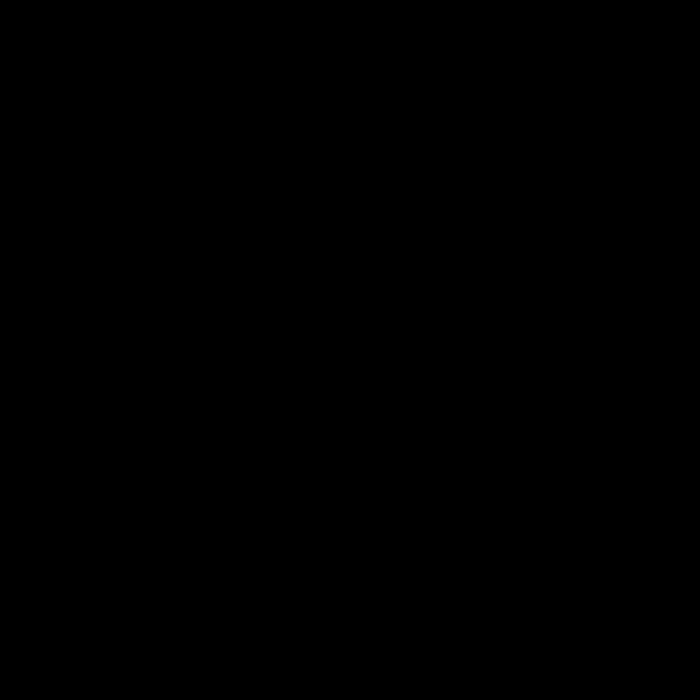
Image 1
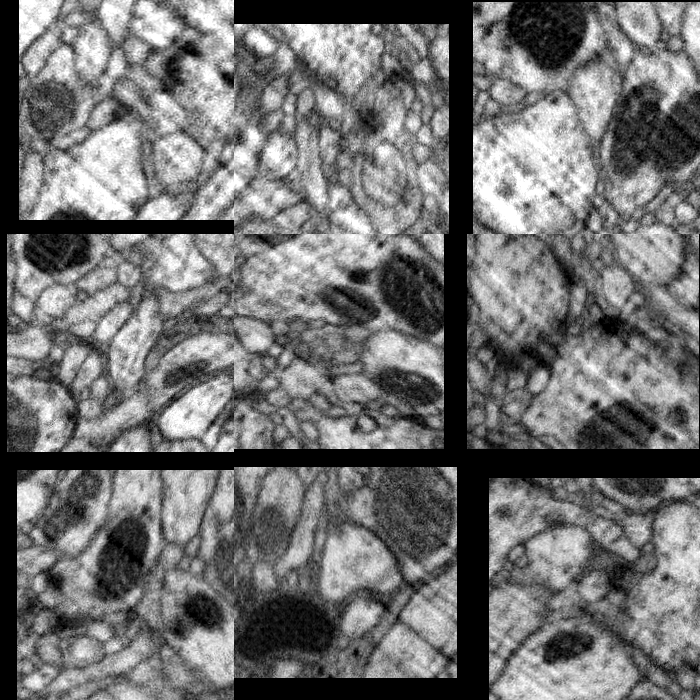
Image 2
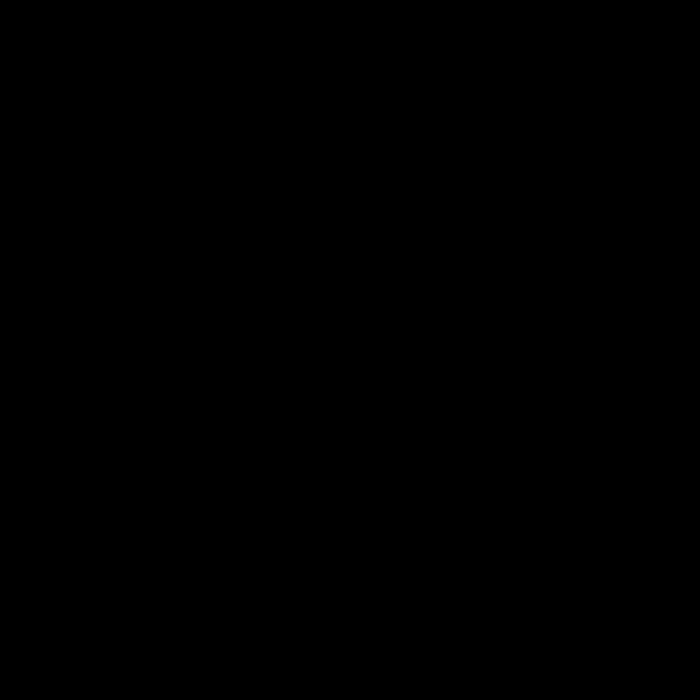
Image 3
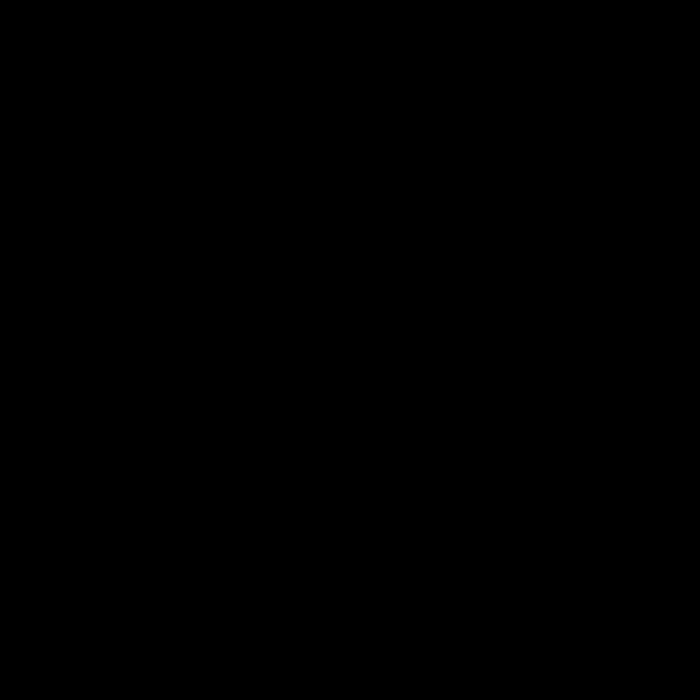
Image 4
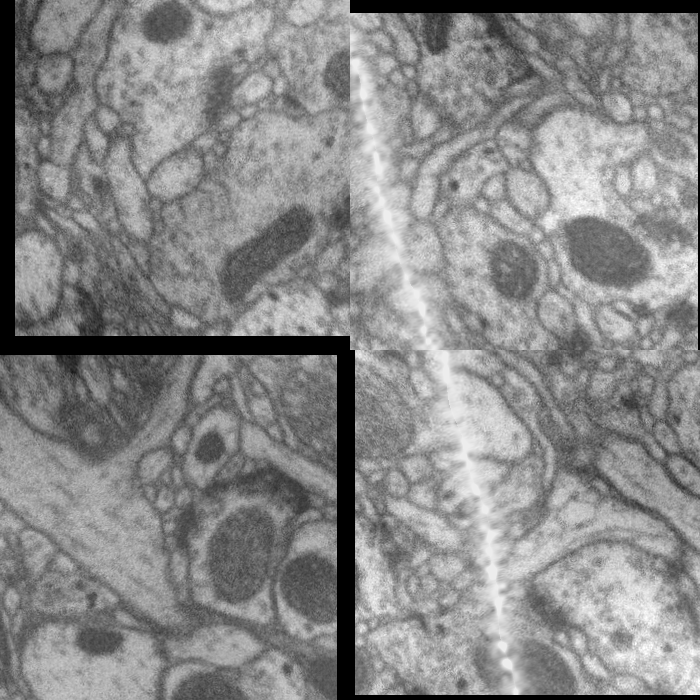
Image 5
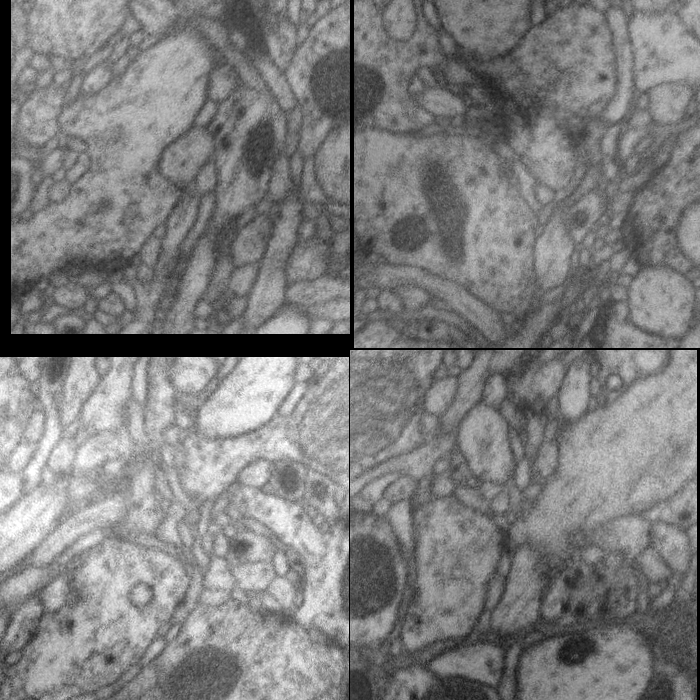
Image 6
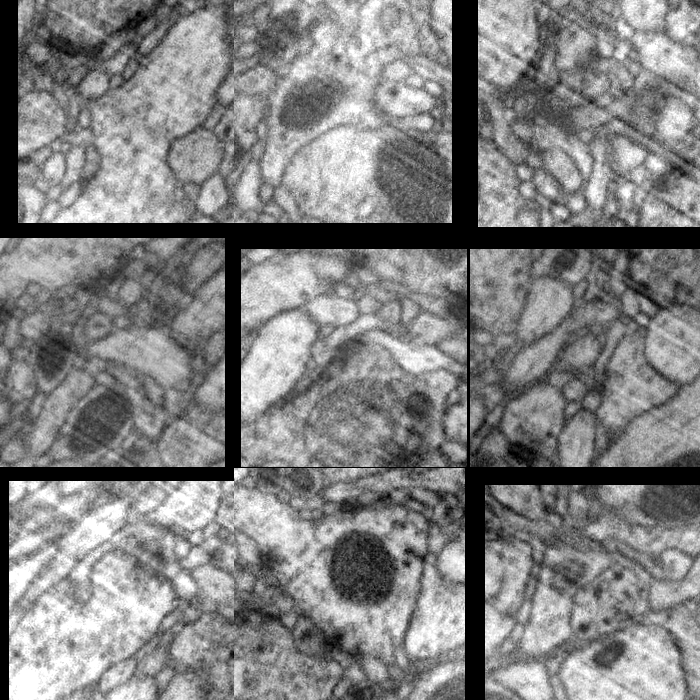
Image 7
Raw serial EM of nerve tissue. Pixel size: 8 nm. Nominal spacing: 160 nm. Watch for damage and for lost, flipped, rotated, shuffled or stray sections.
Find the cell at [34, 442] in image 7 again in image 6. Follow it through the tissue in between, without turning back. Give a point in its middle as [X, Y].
[83, 377]

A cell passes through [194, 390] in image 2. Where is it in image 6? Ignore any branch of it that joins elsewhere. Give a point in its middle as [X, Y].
[250, 397]

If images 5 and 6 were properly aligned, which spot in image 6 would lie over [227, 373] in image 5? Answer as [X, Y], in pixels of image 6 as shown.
[465, 356]

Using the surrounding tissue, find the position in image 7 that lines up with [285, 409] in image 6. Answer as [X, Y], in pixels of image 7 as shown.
[287, 410]

